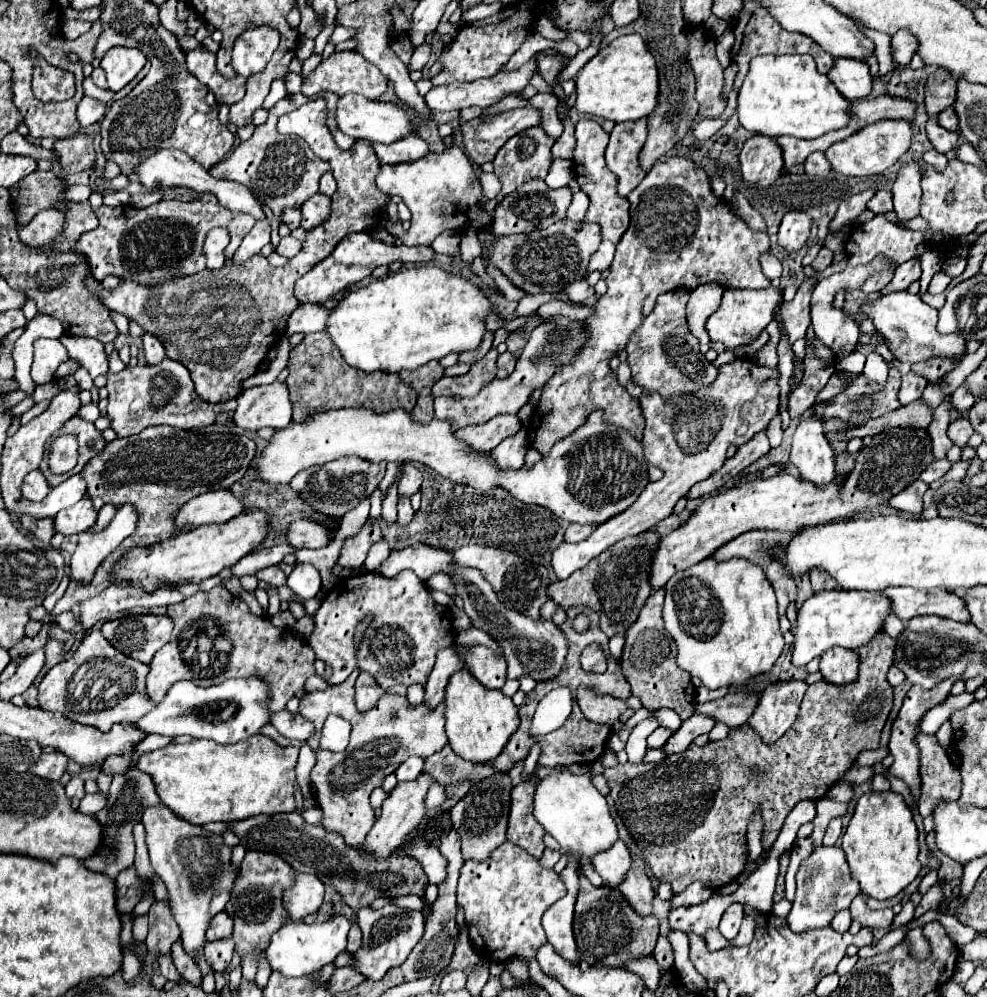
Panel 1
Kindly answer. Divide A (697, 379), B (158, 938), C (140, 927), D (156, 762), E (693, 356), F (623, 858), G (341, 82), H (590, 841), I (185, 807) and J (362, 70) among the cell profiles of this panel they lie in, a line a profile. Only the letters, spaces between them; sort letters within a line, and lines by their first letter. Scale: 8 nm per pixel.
A E
B
C
D I
F
G J
H

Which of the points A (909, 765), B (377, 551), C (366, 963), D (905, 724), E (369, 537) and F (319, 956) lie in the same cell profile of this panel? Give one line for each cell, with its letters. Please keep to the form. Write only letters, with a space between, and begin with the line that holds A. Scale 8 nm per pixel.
A D
B
C
E
F

